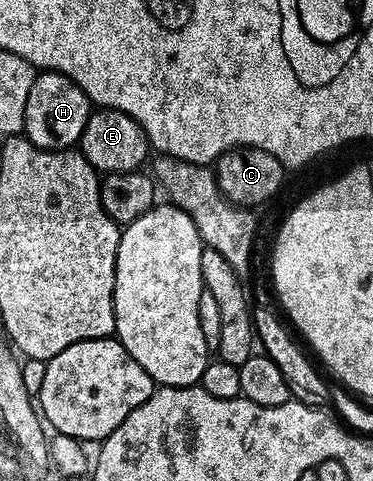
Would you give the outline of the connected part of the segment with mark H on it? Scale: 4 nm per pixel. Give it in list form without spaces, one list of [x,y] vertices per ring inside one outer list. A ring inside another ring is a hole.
[[[45,70],[37,73],[26,96],[23,137],[44,150],[67,150],[79,143],[89,113],[88,98],[82,92],[82,88],[74,84],[74,80],[53,70]]]

